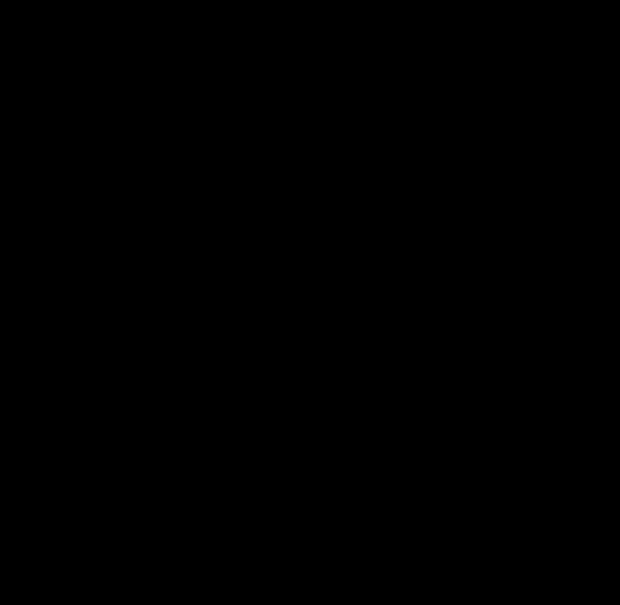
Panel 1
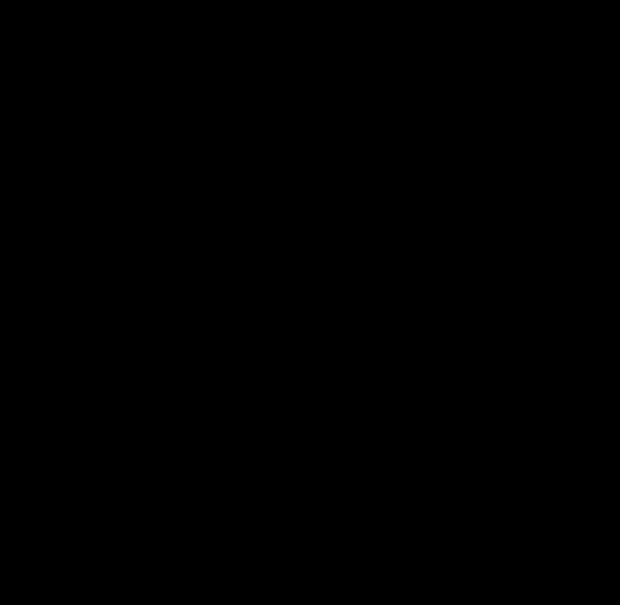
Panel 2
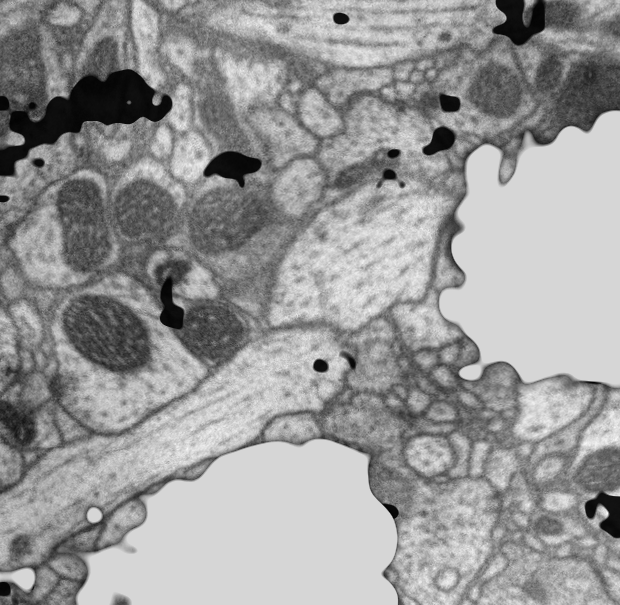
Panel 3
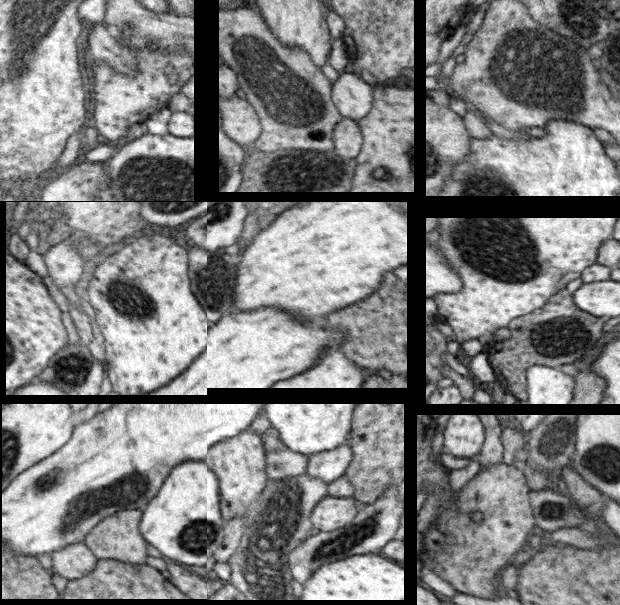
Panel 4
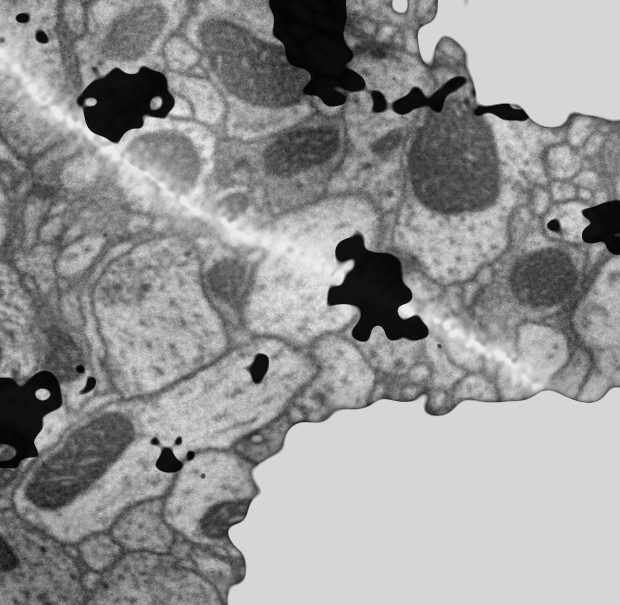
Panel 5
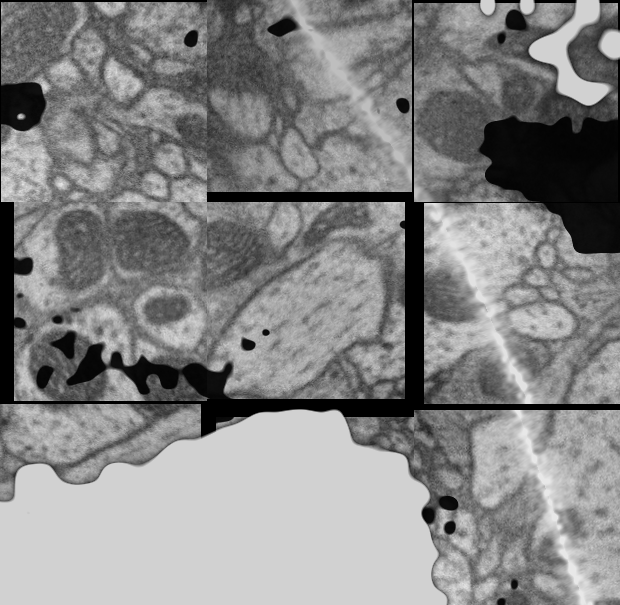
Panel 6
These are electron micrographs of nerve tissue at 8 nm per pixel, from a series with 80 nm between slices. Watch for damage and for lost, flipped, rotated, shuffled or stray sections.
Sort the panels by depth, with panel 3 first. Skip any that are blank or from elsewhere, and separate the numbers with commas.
3, 6, 4, 5

